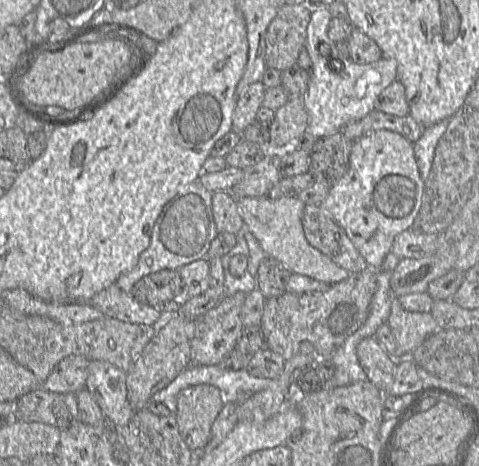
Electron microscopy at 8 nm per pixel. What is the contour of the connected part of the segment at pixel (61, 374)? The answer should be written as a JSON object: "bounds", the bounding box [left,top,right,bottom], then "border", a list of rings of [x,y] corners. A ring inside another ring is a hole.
{"bounds":[40,355,89,393],"border":[[[69,355],[54,366],[40,386],[56,393],[76,393],[85,387],[89,362],[81,355]]]}

